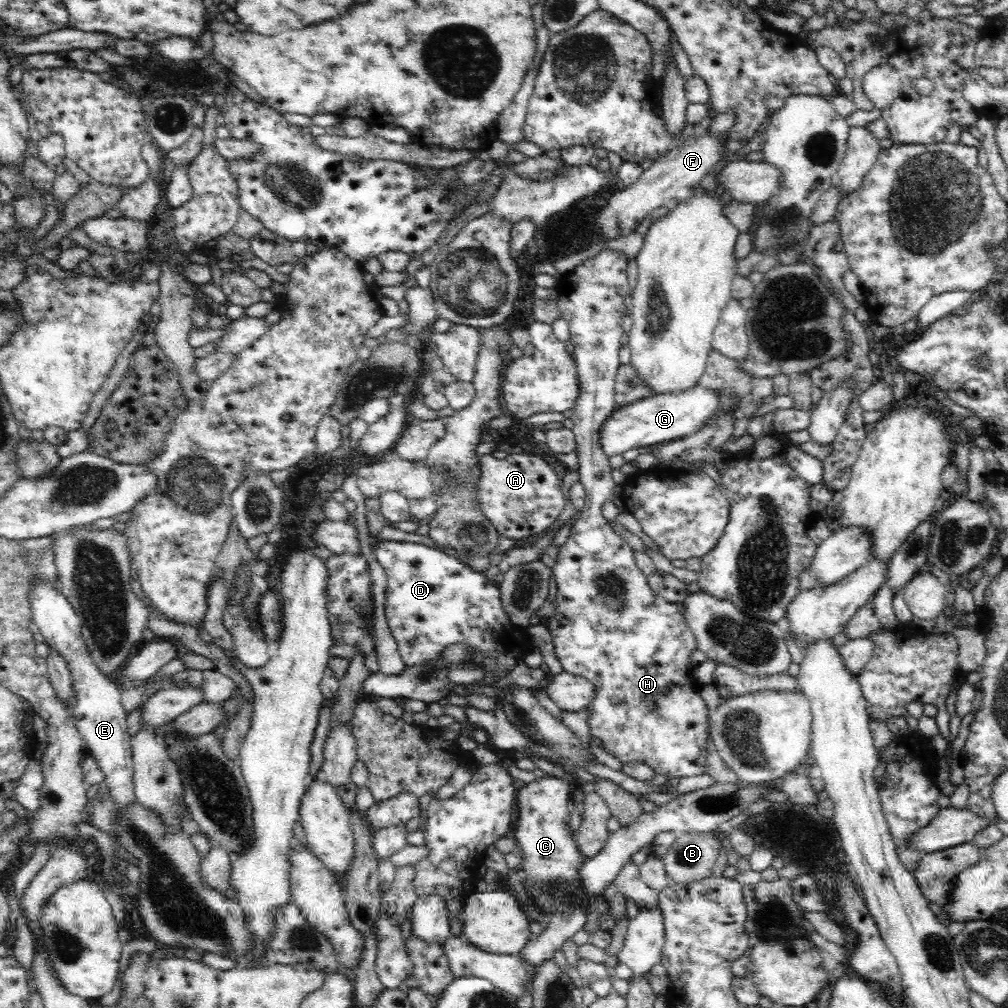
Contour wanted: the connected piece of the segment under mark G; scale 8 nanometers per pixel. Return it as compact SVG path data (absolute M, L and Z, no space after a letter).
M700 384L681 393L654 395L614 410L600 428L600 446L608 458L615 454L622 455L623 452L632 448L662 445L669 441L683 439L709 421L720 407L718 391L704 388Z

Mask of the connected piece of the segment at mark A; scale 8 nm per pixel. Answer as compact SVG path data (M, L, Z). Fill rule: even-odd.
M516 453L498 459L489 454L479 458L479 477L475 482L477 507L494 525L499 535L514 540L526 539L552 526L564 508L561 476L542 456Z

